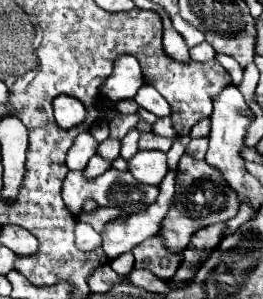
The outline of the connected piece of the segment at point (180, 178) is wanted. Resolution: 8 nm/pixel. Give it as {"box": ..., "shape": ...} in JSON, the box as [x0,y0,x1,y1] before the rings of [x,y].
{"box":[162,153,238,253],"shape":[[[188,153],[182,155],[178,163],[176,175],[176,197],[172,199],[170,211],[162,221],[162,235],[166,239],[166,247],[174,253],[180,253],[192,239],[192,235],[212,223],[228,221],[238,213],[238,195],[234,195],[232,187],[226,187],[220,171],[214,171],[206,161],[198,161]]]}

